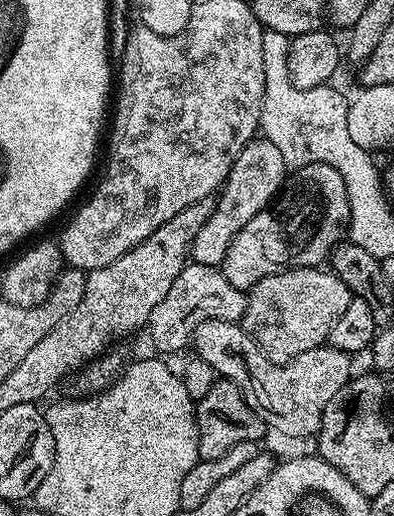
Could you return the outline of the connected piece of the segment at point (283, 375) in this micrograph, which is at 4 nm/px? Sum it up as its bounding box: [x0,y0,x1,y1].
[193,319,352,439]

